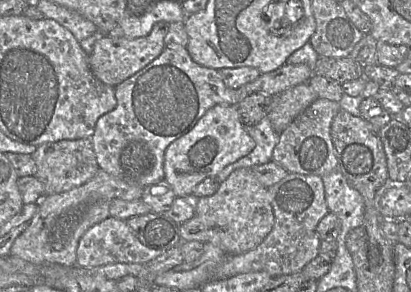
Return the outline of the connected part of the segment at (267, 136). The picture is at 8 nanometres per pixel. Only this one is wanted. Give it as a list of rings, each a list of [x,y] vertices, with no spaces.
[[[267,116],[253,126],[245,126],[247,133],[255,141],[255,148],[246,156],[224,167],[216,176],[218,182],[224,181],[234,170],[262,165],[272,160],[274,147],[280,139]]]

